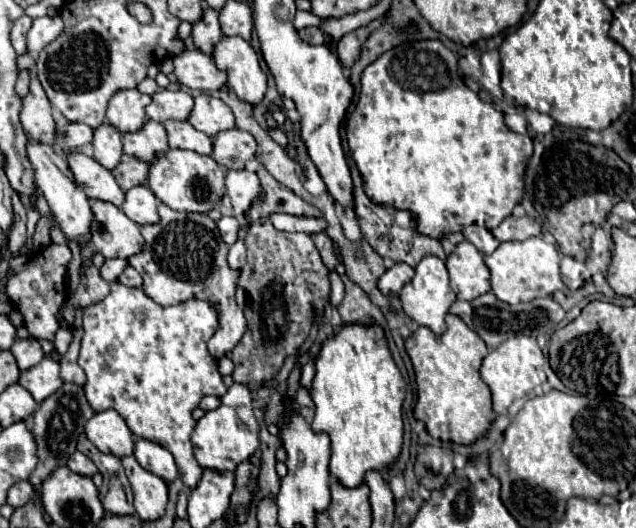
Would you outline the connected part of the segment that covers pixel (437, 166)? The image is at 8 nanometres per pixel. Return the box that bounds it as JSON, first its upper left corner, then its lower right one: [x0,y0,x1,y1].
[345,39,533,239]

